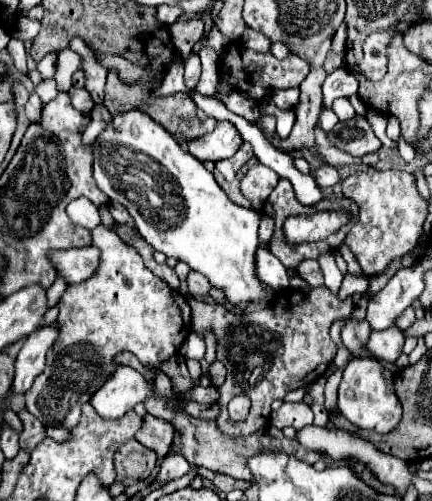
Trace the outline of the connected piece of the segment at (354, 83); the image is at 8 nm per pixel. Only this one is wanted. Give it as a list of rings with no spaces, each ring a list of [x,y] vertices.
[[[335,70],[335,72],[331,72],[331,76],[327,76],[327,80],[323,82],[325,108],[331,108],[335,98],[357,94],[357,88],[359,88],[359,80],[349,70]]]

